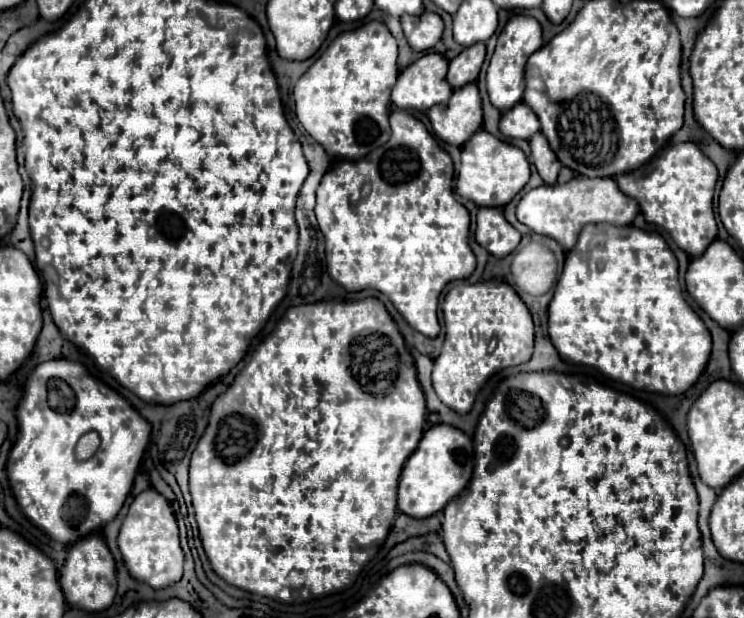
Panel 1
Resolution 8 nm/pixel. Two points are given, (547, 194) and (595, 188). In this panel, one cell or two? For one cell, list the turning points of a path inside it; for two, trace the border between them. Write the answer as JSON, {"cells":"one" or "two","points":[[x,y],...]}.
{"cells":"one","points":[[596,191]]}

